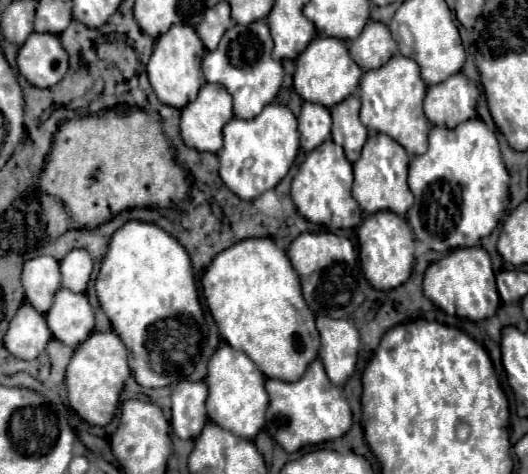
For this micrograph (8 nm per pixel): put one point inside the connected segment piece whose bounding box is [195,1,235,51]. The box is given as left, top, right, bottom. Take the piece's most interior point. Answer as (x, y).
(217, 20)

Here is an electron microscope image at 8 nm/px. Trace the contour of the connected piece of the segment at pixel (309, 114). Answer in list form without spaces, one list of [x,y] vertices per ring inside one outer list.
[[[303,103],[299,115],[301,147],[311,151],[331,137],[331,115],[327,107],[315,103]]]

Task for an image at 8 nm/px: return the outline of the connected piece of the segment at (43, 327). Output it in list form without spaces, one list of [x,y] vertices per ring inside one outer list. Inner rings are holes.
[[[23,303],[9,321],[3,343],[17,359],[35,359],[39,353],[43,353],[49,339],[51,331],[45,317],[35,307],[29,307],[29,303]]]

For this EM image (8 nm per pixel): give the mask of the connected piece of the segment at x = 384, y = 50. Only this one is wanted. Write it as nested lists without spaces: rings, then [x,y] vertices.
[[[369,21],[363,33],[349,43],[349,53],[363,71],[369,71],[387,63],[397,53],[397,43],[393,41],[387,25]]]

